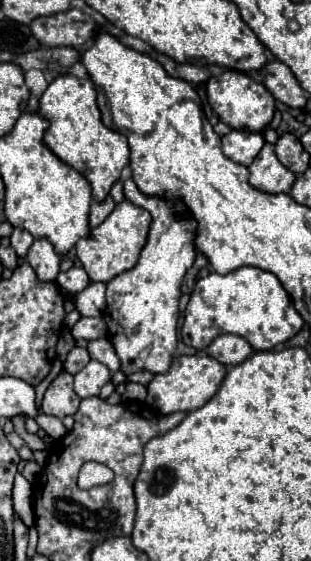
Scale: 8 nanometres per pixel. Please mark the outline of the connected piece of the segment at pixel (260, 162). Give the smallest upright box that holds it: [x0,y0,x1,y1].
[249,143,295,193]

